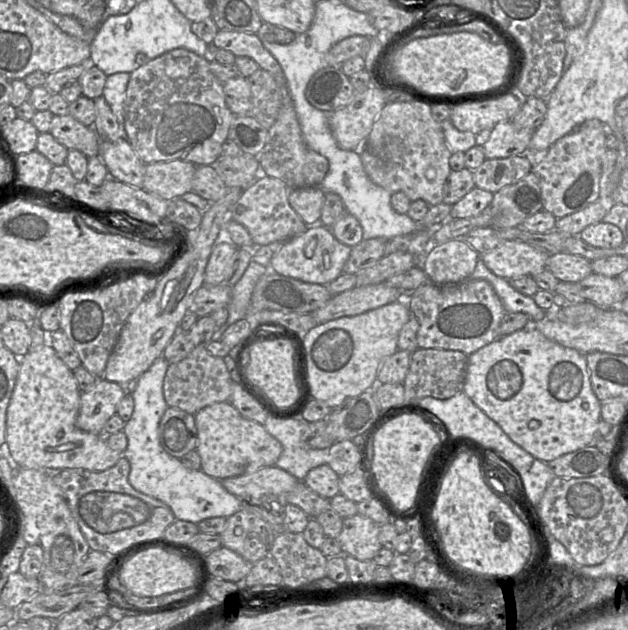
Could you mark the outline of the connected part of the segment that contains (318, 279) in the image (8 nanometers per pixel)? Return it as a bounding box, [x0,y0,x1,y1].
[270,226,351,285]

